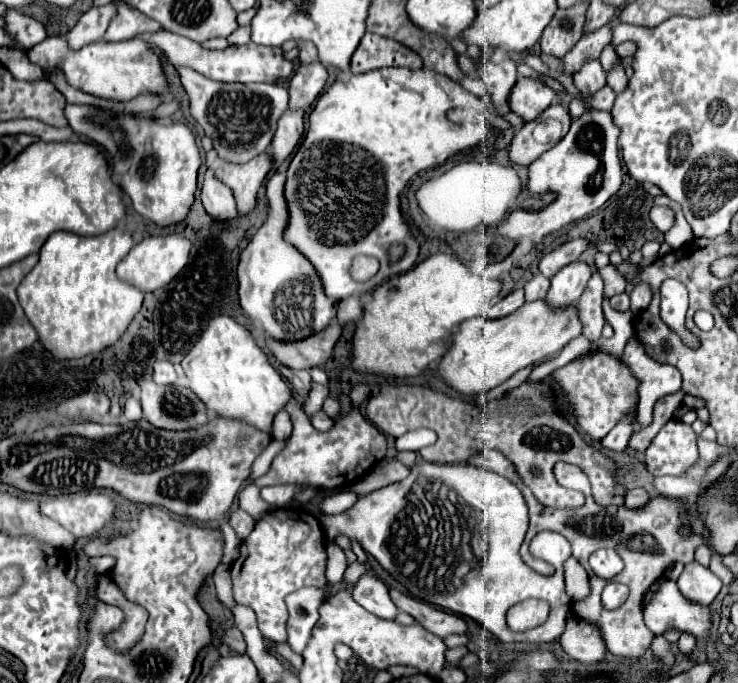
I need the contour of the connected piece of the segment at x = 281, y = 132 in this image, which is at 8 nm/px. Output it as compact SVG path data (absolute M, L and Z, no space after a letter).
M286 110L284 116L278 120L278 130L274 134L274 140L268 148L268 156L274 164L282 164L292 150L296 148L302 132L304 132L304 122L302 122L304 112L290 112Z

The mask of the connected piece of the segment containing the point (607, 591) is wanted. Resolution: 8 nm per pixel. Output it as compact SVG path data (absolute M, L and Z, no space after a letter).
M609 583L602 592L602 603L608 610L616 609L626 601L628 594L626 585Z

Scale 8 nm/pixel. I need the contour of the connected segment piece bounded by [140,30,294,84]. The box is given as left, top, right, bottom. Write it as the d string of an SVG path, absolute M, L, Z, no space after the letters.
M156 32L156 34L140 34L140 38L148 40L152 46L160 48L168 60L180 68L180 66L188 66L194 68L196 72L200 72L202 76L210 78L210 80L218 80L218 82L242 82L242 84L250 84L250 82L278 82L278 80L288 80L294 72L294 64L290 60L284 58L284 50L282 48L270 48L270 46L260 46L254 42L248 42L244 46L228 46L226 50L206 50L202 48L198 42L172 34L172 32Z

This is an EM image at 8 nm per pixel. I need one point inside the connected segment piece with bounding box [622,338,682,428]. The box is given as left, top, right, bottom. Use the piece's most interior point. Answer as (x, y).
(656, 380)

